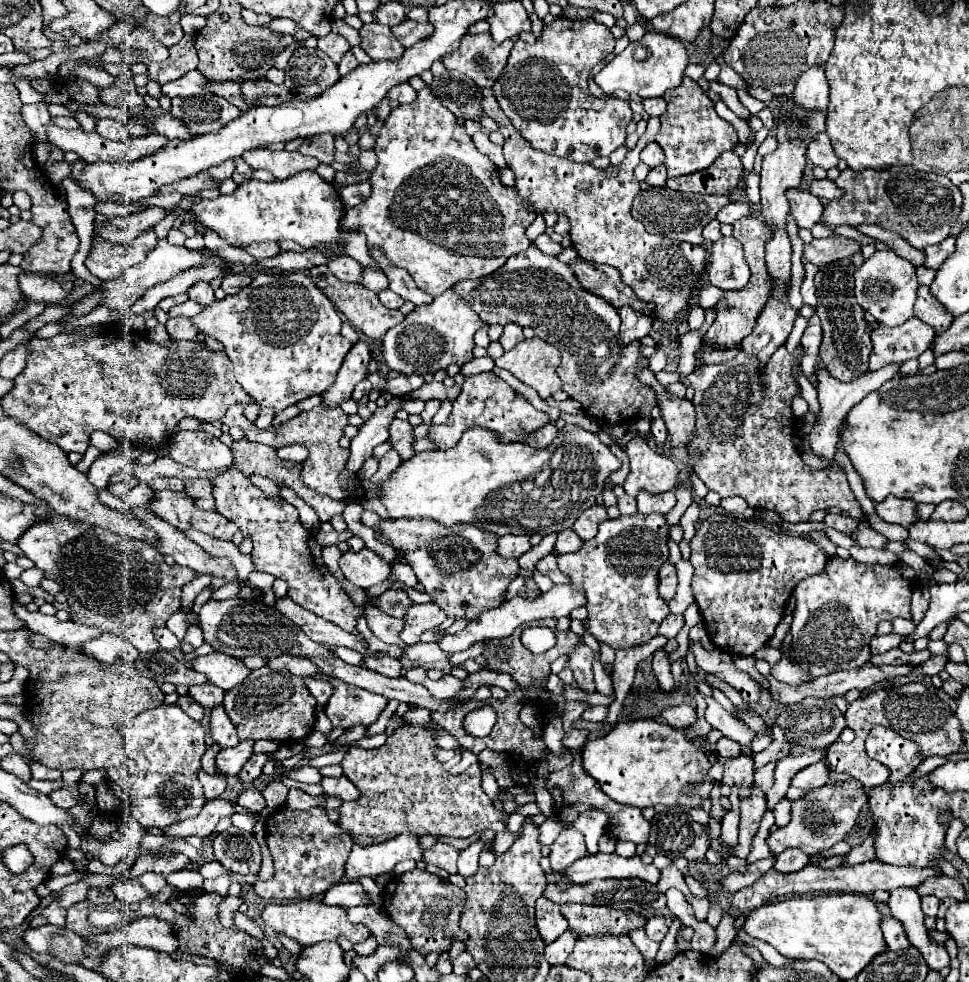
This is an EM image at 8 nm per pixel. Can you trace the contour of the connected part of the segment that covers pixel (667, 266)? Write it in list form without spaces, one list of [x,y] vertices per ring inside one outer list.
[[[483,89],[483,111],[499,125],[499,133],[505,137],[503,155],[507,167],[515,173],[517,193],[535,207],[537,213],[555,211],[565,213],[571,221],[571,241],[579,257],[593,263],[607,263],[621,273],[625,285],[629,285],[635,295],[643,301],[653,301],[657,315],[665,323],[677,323],[679,313],[687,309],[687,301],[693,295],[695,285],[705,269],[707,251],[699,245],[671,241],[669,237],[651,235],[645,227],[631,219],[631,201],[639,193],[639,181],[633,177],[633,169],[640,162],[641,149],[655,139],[660,129],[660,119],[651,117],[647,121],[645,133],[639,137],[635,149],[631,149],[623,163],[609,165],[607,169],[595,169],[585,163],[571,163],[569,159],[559,159],[553,155],[543,155],[523,143],[519,131],[503,115],[501,107],[495,103],[491,89]]]

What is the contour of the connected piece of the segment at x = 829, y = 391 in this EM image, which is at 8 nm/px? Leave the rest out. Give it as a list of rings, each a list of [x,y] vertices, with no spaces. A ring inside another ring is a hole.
[[[889,363],[877,371],[867,371],[863,377],[855,379],[855,381],[849,381],[849,383],[841,383],[837,379],[833,379],[831,375],[827,375],[827,371],[821,367],[821,371],[817,373],[819,377],[819,385],[817,385],[817,391],[819,391],[819,403],[821,403],[821,415],[813,427],[813,431],[809,433],[809,441],[811,441],[811,449],[819,455],[819,457],[825,457],[829,461],[833,461],[833,455],[835,455],[835,445],[837,445],[837,429],[839,425],[843,423],[845,415],[849,413],[849,409],[853,405],[857,405],[865,395],[869,395],[871,391],[877,391],[885,381],[889,381],[891,377],[895,377],[899,373],[899,363]]]

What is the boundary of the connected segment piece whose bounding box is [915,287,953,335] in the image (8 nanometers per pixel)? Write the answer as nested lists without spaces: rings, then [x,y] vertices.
[[[919,287],[919,297],[915,303],[915,317],[935,327],[937,335],[947,331],[947,327],[953,323],[951,313],[931,295],[929,287]]]

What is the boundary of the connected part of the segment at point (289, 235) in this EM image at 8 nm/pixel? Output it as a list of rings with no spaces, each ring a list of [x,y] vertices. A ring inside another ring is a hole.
[[[301,171],[293,175],[291,179],[283,181],[257,181],[251,179],[247,183],[241,183],[233,195],[219,195],[217,199],[205,199],[199,205],[193,205],[193,215],[211,231],[215,231],[219,237],[227,239],[233,247],[245,247],[251,243],[261,241],[295,241],[305,247],[315,247],[319,243],[339,243],[339,219],[343,217],[343,201],[337,193],[337,189],[321,179],[315,171]]]

